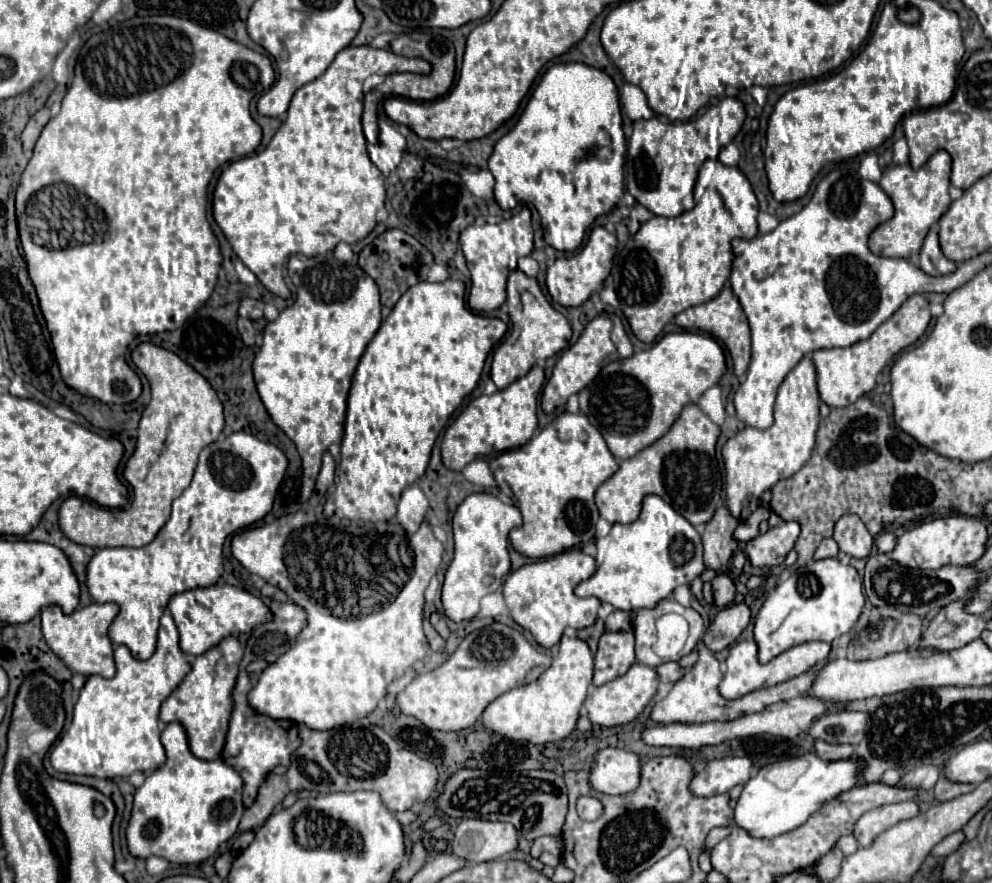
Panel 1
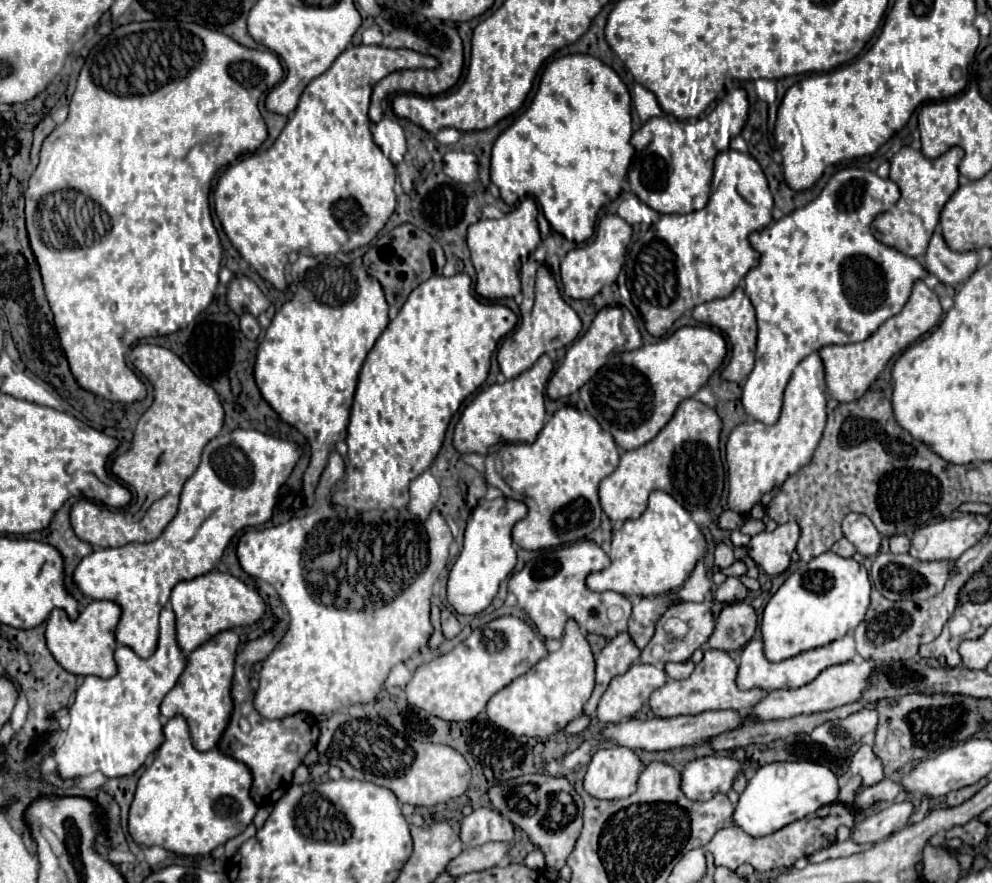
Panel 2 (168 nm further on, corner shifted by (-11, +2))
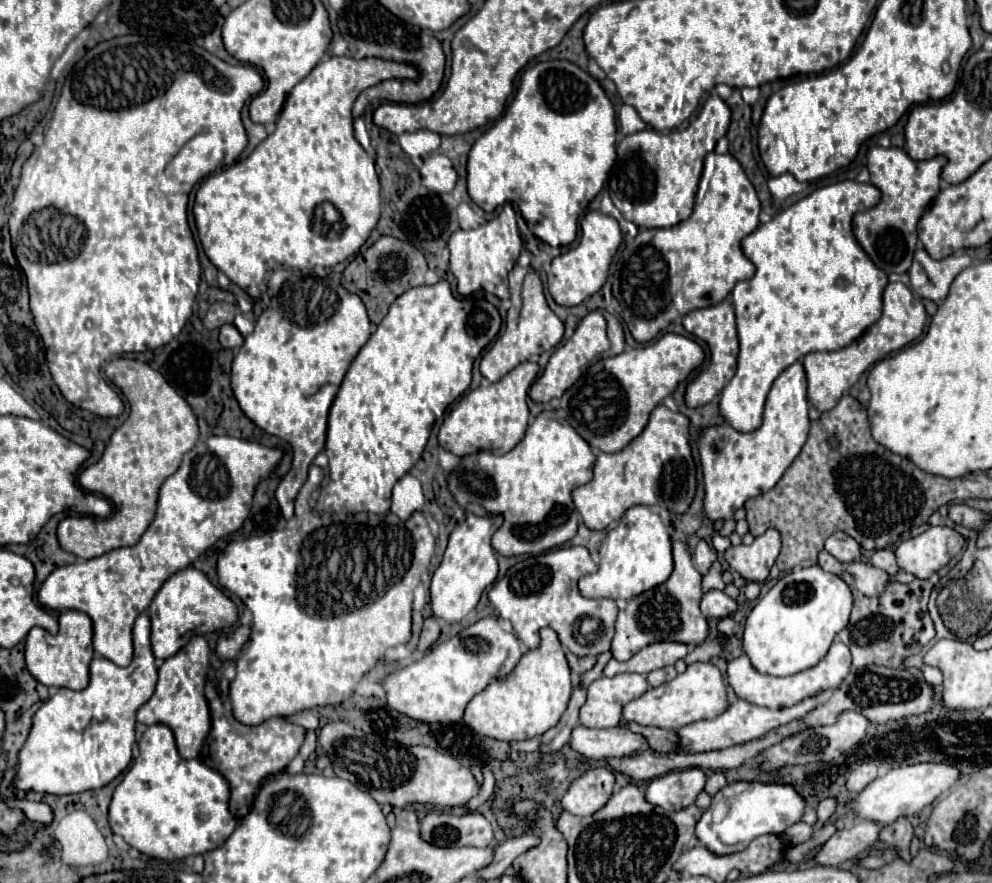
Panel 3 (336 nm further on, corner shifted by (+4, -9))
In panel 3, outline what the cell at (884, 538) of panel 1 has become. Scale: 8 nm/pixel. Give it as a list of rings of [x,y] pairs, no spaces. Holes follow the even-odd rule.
[[[879,549],[879,551],[875,551],[873,557],[871,557],[871,565],[883,569],[889,575],[897,575],[897,571],[899,571],[895,553],[891,549]]]

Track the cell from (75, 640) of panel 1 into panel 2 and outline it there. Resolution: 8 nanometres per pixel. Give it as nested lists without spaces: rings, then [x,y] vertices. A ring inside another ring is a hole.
[[[94,600],[90,602],[78,620],[68,620],[66,612],[62,608],[54,608],[48,622],[46,622],[46,644],[56,662],[72,672],[72,674],[82,674],[82,676],[100,676],[100,678],[112,678],[116,674],[116,660],[114,660],[114,650],[116,650],[116,638],[114,630],[120,622],[120,606],[116,602],[108,600]]]

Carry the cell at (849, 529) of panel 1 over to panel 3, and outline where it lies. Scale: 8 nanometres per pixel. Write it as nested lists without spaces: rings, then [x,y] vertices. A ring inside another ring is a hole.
[[[833,533],[827,541],[825,541],[825,549],[839,559],[841,563],[849,563],[849,561],[859,561],[861,559],[861,547],[855,539],[851,539],[845,533]]]

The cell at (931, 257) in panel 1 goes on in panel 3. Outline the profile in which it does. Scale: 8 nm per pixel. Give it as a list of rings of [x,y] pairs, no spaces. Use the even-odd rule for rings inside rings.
[[[919,245],[913,257],[913,265],[909,269],[911,287],[919,297],[939,303],[947,297],[957,273],[961,273],[969,265],[971,257],[967,253],[949,255],[945,259],[933,259],[923,249],[923,245]]]

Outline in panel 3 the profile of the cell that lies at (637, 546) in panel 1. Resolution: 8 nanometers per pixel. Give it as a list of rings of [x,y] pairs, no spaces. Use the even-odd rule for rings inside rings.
[[[645,505],[631,507],[613,527],[601,547],[599,571],[579,579],[579,589],[585,597],[633,599],[639,593],[661,585],[673,571],[671,535],[661,517]]]

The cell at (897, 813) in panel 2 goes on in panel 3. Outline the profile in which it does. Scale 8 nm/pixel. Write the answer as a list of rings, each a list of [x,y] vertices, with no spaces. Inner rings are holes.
[[[859,821],[849,829],[837,831],[829,841],[825,841],[813,853],[813,861],[821,867],[837,867],[869,849],[877,841],[879,831],[881,827],[873,821]]]

